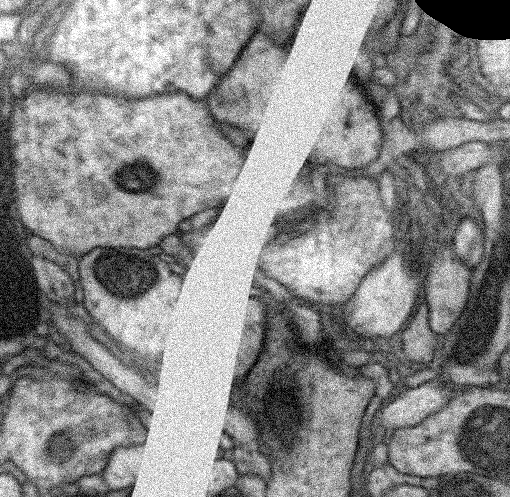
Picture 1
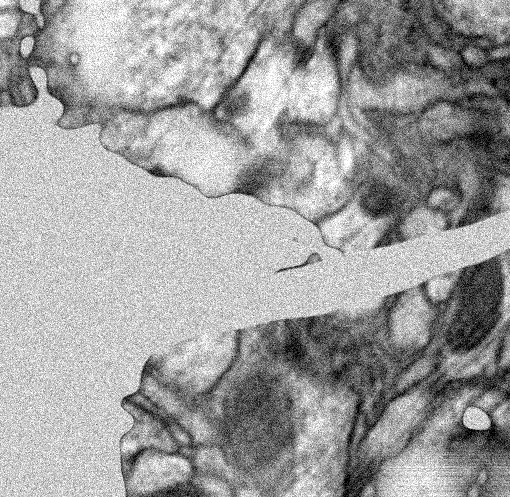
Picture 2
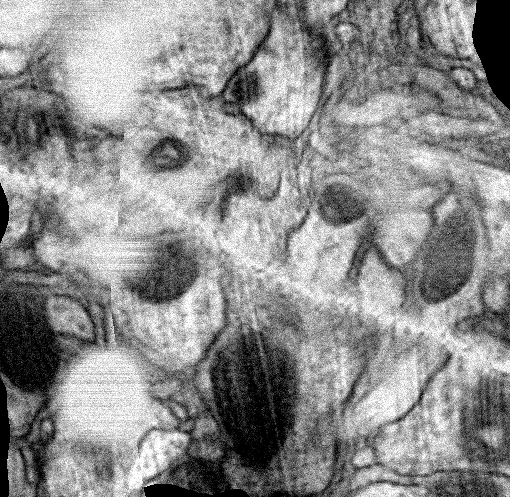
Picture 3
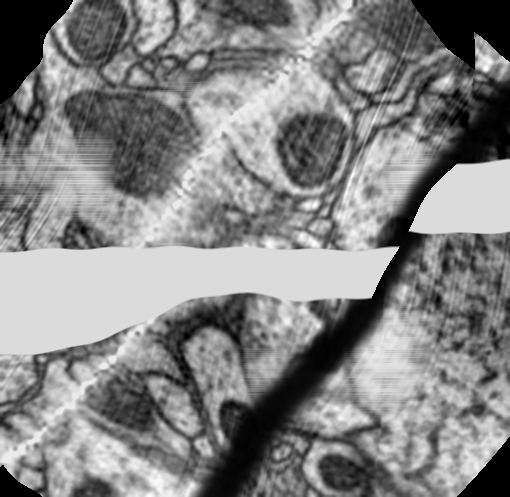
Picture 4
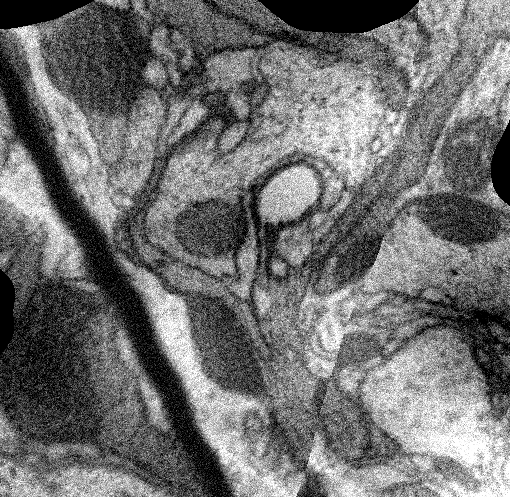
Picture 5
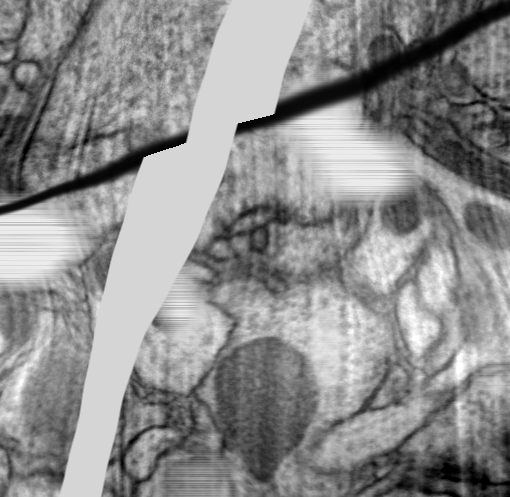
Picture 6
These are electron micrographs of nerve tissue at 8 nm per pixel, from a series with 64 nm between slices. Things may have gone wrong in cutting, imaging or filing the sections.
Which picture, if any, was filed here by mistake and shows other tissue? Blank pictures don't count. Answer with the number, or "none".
5

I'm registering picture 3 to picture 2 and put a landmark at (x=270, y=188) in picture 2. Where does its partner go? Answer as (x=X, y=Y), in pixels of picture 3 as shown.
(x=249, y=191)

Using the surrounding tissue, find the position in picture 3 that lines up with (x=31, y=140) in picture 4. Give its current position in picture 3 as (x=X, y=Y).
(x=305, y=491)

